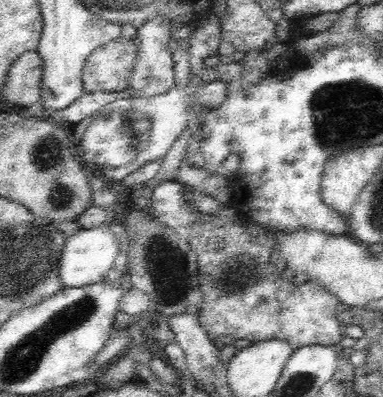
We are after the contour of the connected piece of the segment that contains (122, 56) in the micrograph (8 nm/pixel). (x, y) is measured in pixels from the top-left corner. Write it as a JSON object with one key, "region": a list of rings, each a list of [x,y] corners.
{"region":[[[119,35],[115,40],[110,40],[100,47],[97,47],[88,56],[83,68],[83,88],[87,92],[117,91],[121,92],[129,87],[135,62],[139,58],[139,35],[132,38],[125,38]]]}

